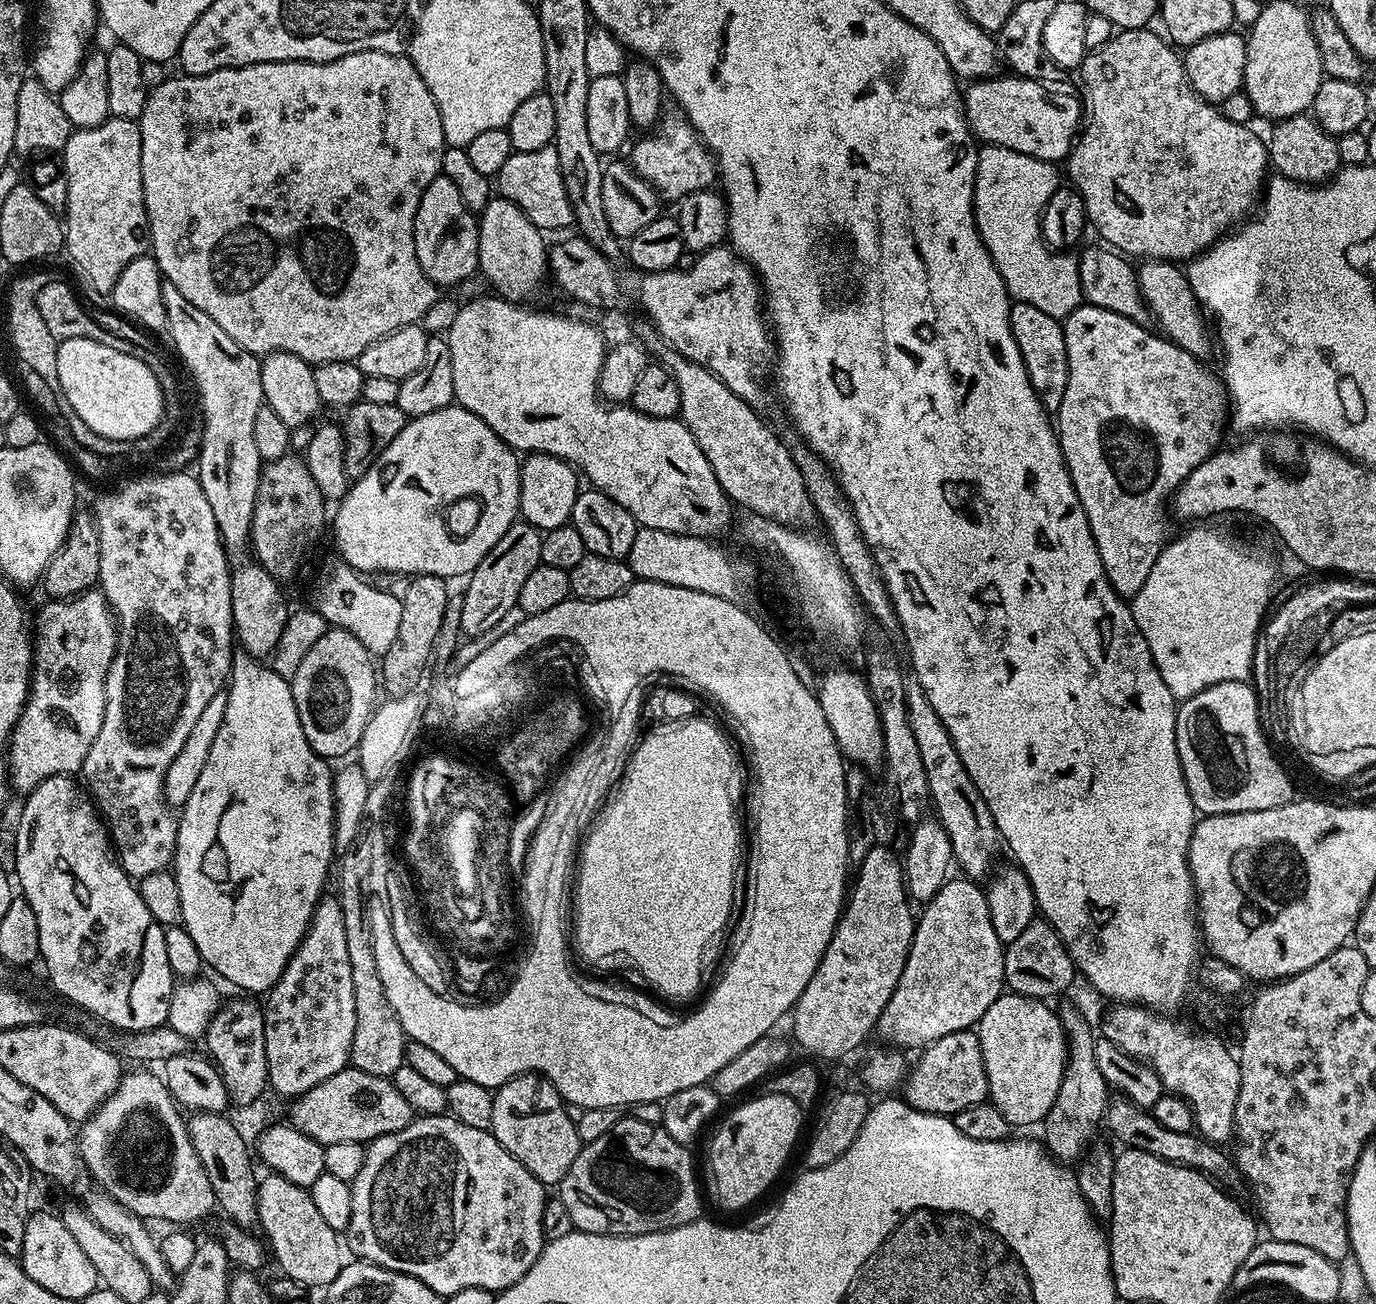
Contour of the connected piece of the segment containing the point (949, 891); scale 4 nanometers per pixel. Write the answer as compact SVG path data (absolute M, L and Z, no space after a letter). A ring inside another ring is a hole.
M948 879L938 894L934 894L934 898L923 905L921 912L924 913L919 913L902 978L898 978L898 986L875 1027L877 1037L880 1036L887 1045L904 1050L922 1050L947 1034L975 1029L982 1014L986 1014L986 1010L990 1010L990 1006L994 1006L994 1002L1005 991L1006 945L1000 941L998 934L994 934L994 922L990 922L990 906L985 889L977 881L959 879Z

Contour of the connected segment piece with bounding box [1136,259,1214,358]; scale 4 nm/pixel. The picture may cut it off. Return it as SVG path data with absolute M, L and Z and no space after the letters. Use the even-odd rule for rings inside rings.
M1145 259L1141 264L1144 265L1139 265L1136 278L1144 307L1148 309L1154 324L1156 320L1155 327L1173 344L1177 344L1179 348L1194 357L1205 358L1204 356L1214 352L1213 329L1206 319L1206 313L1201 308L1198 298L1190 290L1185 269L1179 263L1166 260Z

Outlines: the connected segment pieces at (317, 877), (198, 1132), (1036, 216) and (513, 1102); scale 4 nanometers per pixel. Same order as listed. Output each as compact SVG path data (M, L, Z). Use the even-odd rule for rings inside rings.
M243 650L233 651L232 654L232 671L230 679L226 684L228 697L226 698L226 712L222 718L222 726L218 730L218 734L214 738L214 744L210 746L210 758L206 758L206 767L203 768L202 774L198 778L198 782L194 782L194 790L190 793L190 798L184 803L182 811L178 816L176 825L176 854L174 857L174 875L178 882L178 894L182 898L182 927L189 932L194 940L194 945L200 951L203 963L209 968L212 967L218 975L224 980L229 980L236 988L245 988L245 993L256 994L252 992L267 993L269 988L274 987L278 982L278 978L282 974L282 970L286 970L286 962L290 962L290 958L294 954L294 950L302 942L302 938L308 929L310 918L316 909L316 903L325 895L324 883L329 883L330 872L328 876L328 867L334 864L334 830L336 829L336 807L334 806L334 794L332 793L332 777L333 769L328 769L329 761L325 757L320 756L313 750L308 742L306 742L306 734L302 734L302 722L298 722L298 706L294 706L294 694L292 693L292 685L289 681L282 679L275 670L267 663L261 662L257 657L251 656L249 652Z
M198 1112L189 1115L186 1120L188 1133L194 1150L206 1170L206 1178L210 1178L210 1186L214 1186L216 1208L224 1211L228 1215L225 1217L231 1223L251 1229L257 1223L258 1176L252 1173L253 1157L250 1155L250 1144L244 1141L243 1134L226 1117L227 1115L218 1112Z
M984 144L978 151L978 166L975 172L975 198L973 200L973 208L976 216L976 228L979 230L980 237L983 238L984 245L986 245L992 261L995 264L995 268L1000 274L1002 274L1003 282L1007 286L1008 295L1011 299L1014 299L1017 303L1030 304L1038 307L1038 310L1044 311L1045 314L1050 314L1050 318L1063 322L1066 317L1073 312L1075 308L1080 307L1084 300L1082 294L1082 286L1080 285L1080 261L1071 253L1059 252L1051 250L1048 245L1041 238L1040 230L1040 216L1044 212L1045 204L1050 200L1053 194L1060 186L1058 181L1057 168L1051 161L1036 159L1033 156L1027 156L1026 154L1018 154L1018 150L1010 150L1009 148L1003 148L997 144Z
M525 1074L507 1080L492 1093L494 1112L490 1117L491 1133L534 1178L546 1186L559 1185L564 1175L574 1166L582 1147L569 1105L547 1078L539 1074Z

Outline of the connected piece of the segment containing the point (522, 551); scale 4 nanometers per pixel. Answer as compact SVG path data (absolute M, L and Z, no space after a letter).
M517 522L498 538L498 546L478 562L478 566L467 577L468 589L462 592L462 618L460 630L465 637L480 635L490 630L497 621L517 605L516 599L530 578L531 572L540 564L541 531L532 524Z

